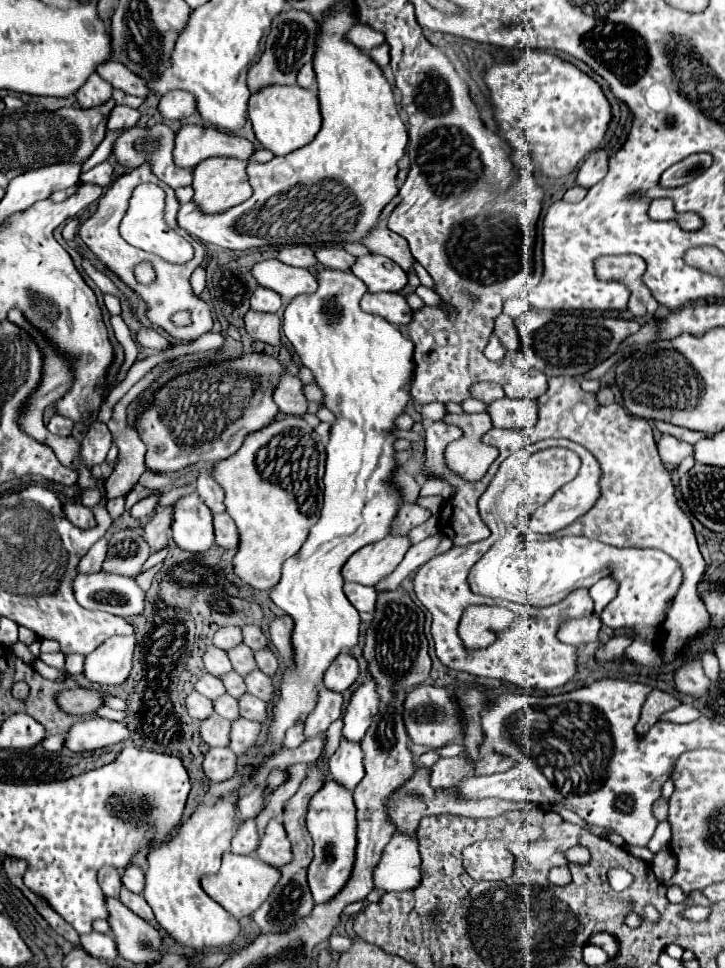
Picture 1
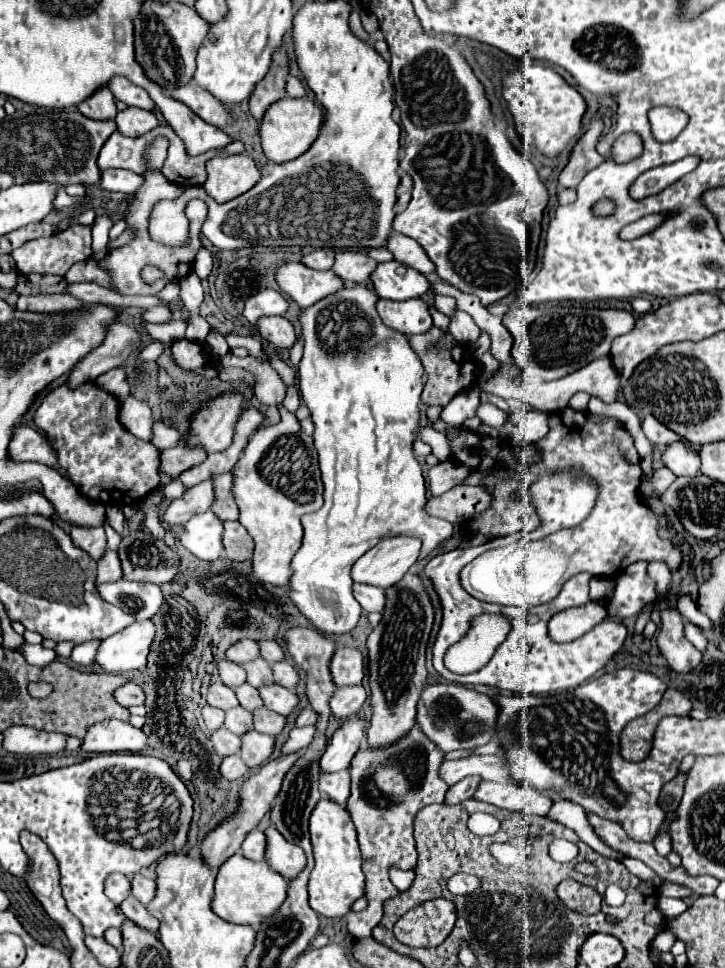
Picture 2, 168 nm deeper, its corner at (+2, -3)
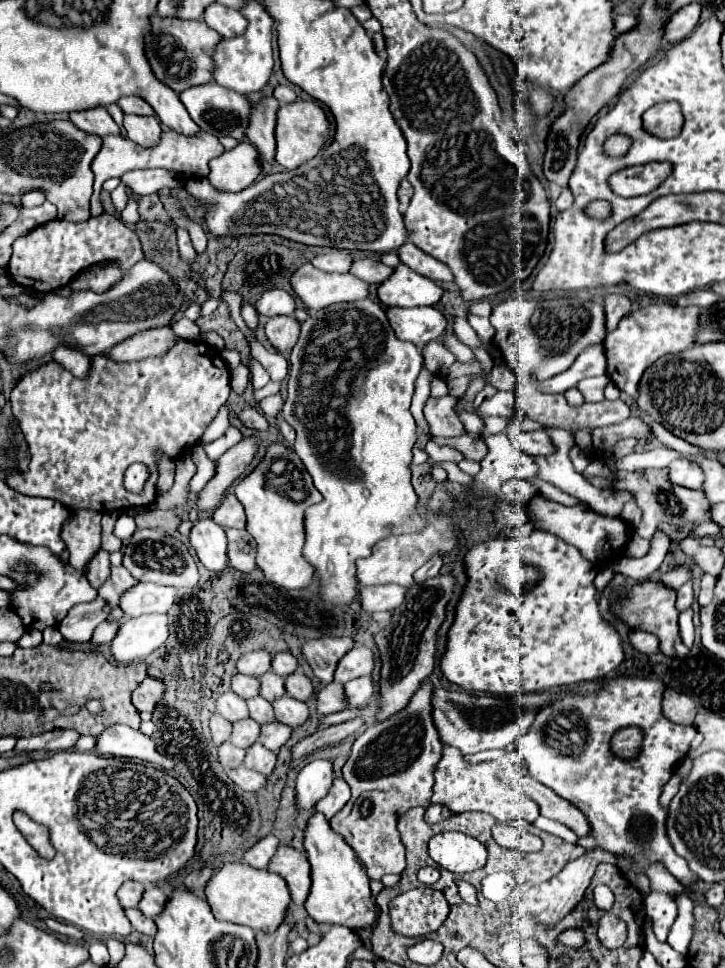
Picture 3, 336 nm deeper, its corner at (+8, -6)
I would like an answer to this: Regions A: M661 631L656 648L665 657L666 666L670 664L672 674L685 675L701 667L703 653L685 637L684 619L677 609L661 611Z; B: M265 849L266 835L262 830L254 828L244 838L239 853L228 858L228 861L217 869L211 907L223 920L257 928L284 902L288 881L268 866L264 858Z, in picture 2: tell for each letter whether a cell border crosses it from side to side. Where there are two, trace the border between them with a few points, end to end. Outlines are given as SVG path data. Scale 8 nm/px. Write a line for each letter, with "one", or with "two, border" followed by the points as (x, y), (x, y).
A: one
B: two, border (239, 853), (249, 859), (264, 861)

